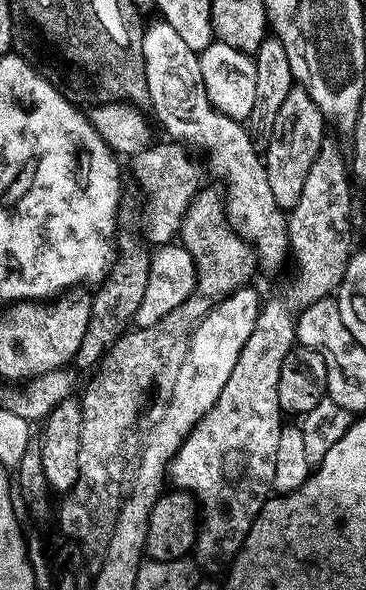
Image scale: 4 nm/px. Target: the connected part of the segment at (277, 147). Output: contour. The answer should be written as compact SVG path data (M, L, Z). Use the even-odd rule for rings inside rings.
M294 87L289 91L277 115L276 125L267 140L263 161L268 171L268 183L272 195L277 199L277 205L289 211L299 201L300 191L303 190L304 180L308 175L308 168L315 162L316 155L324 140L324 124L326 118L316 103L301 87Z

